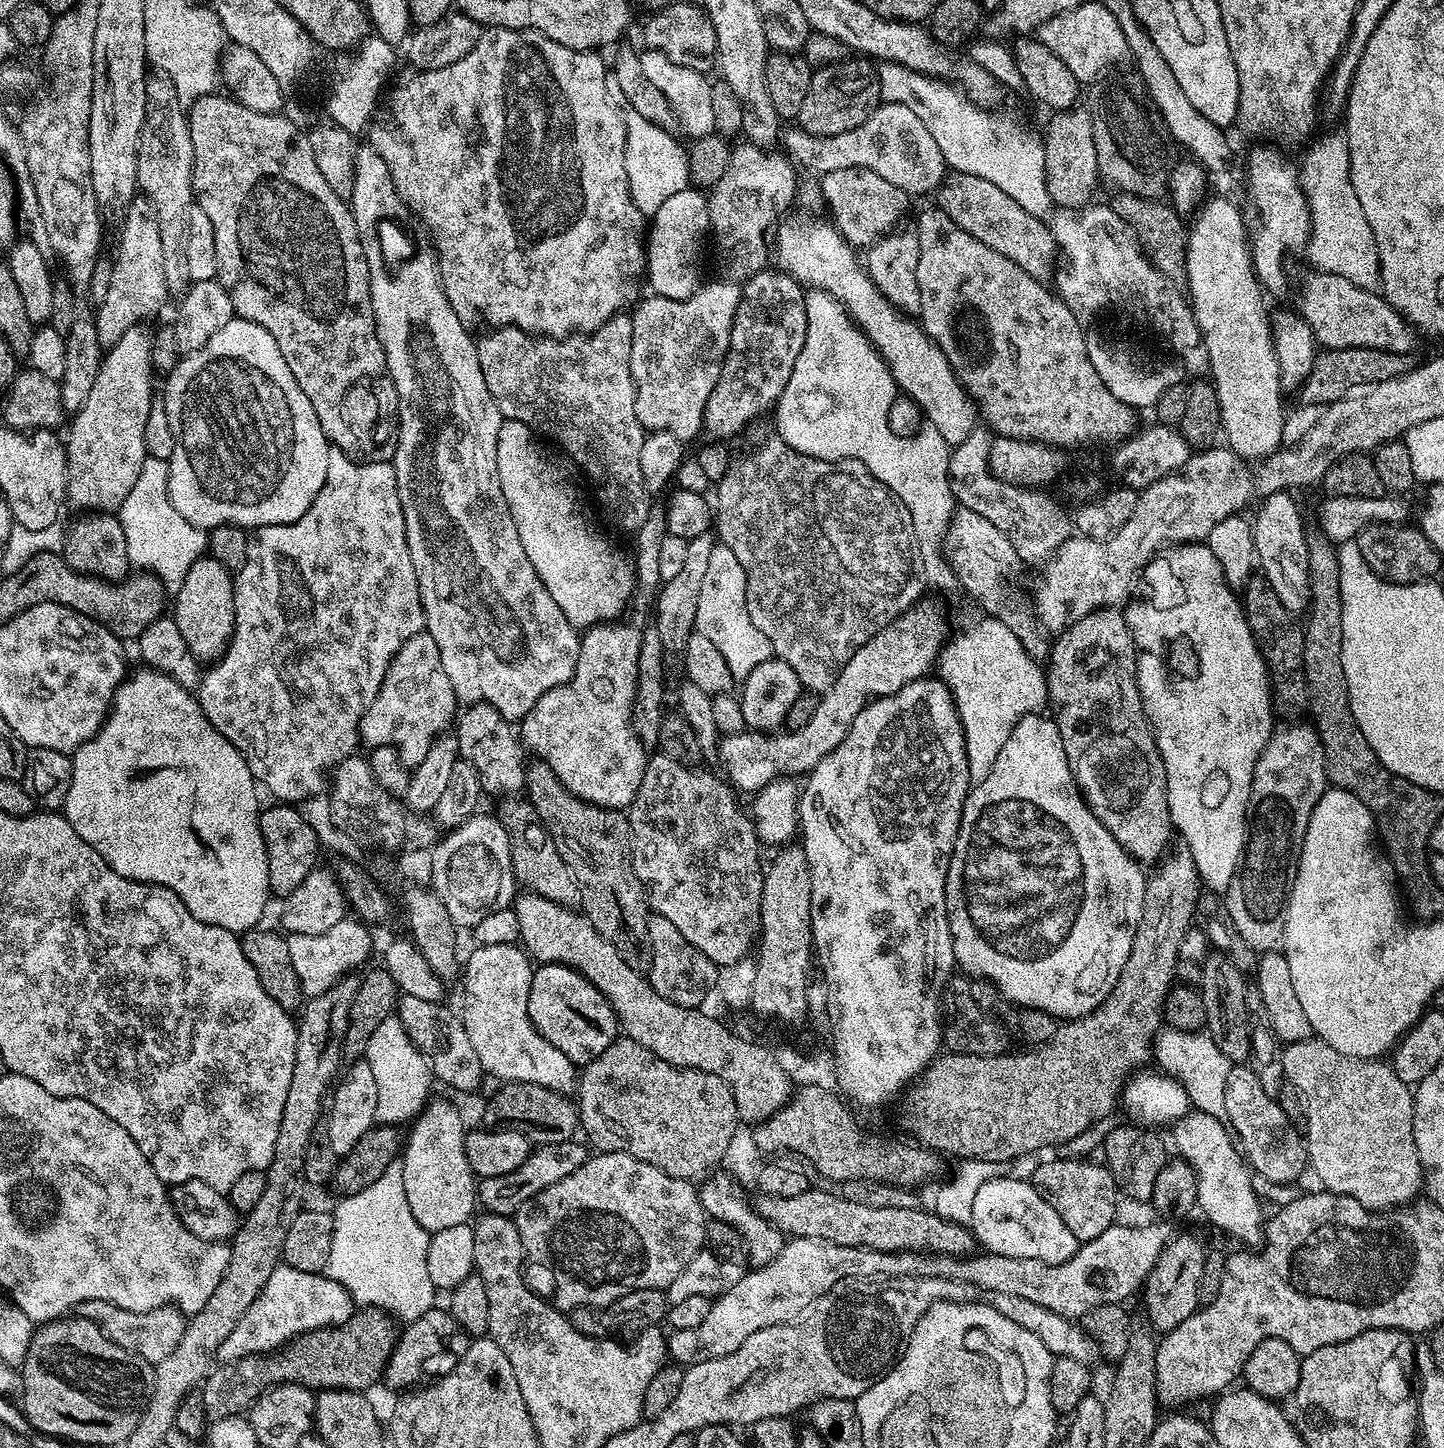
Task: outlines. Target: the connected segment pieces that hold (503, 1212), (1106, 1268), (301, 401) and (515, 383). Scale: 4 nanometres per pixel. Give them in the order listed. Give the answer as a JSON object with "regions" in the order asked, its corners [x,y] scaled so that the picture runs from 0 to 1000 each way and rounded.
{"regions":[[[[397,786],[392,789],[375,790],[369,792],[368,797],[359,805],[359,808],[353,808],[353,811],[345,811],[342,814],[334,814],[331,818],[331,831],[335,837],[341,837],[346,840],[357,840],[357,837],[370,825],[378,822],[378,819],[384,819],[384,816],[389,816],[389,814],[398,811],[400,805],[403,805],[408,800],[407,792],[401,790],[401,787]]],[[[803,843],[787,848],[772,845],[765,852],[760,852],[760,855],[750,857],[744,869],[735,873],[722,873],[716,869],[699,869],[688,865],[671,866],[667,869],[650,867],[641,865],[609,865],[605,862],[580,860],[574,856],[552,854],[544,858],[542,866],[539,866],[536,872],[521,875],[520,876],[521,878],[517,879],[513,884],[508,885],[505,890],[503,887],[493,898],[492,907],[489,907],[489,910],[481,919],[463,919],[461,923],[463,936],[472,943],[483,942],[492,938],[500,938],[511,932],[511,930],[514,930],[514,927],[517,927],[517,924],[519,924],[522,919],[530,916],[548,914],[555,911],[580,885],[588,884],[589,881],[605,883],[607,881],[652,881],[656,884],[666,884],[668,887],[673,887],[681,894],[688,892],[705,894],[705,896],[711,896],[718,902],[724,902],[724,905],[730,905],[730,907],[735,907],[740,910],[750,910],[753,906],[764,901],[778,901],[780,895],[790,890],[793,883],[801,872],[803,866],[810,858],[810,850],[809,851],[808,847],[810,848],[810,846]]],[[[161,220],[154,227],[151,227],[139,242],[125,245],[123,253],[120,253],[120,256],[116,258],[114,262],[116,263],[114,264],[114,271],[112,271],[114,282],[120,294],[123,294],[121,296],[120,311],[118,316],[116,318],[116,346],[124,355],[129,358],[130,360],[141,366],[146,366],[154,362],[163,362],[165,365],[177,366],[188,362],[200,362],[209,358],[209,355],[215,352],[217,344],[220,344],[220,338],[223,338],[227,329],[229,305],[220,291],[220,286],[217,286],[217,280],[215,280],[215,275],[209,272],[209,267],[206,267],[204,258],[201,258],[201,253],[198,253],[198,247],[195,247],[195,242],[193,242],[193,236],[190,236],[190,233],[187,233],[187,231],[181,228],[181,225],[172,221]]],[[[430,217],[422,220],[414,228],[398,232],[369,232],[368,229],[352,225],[341,227],[330,235],[331,253],[334,253],[337,269],[339,269],[347,288],[361,291],[375,302],[382,303],[389,309],[387,311],[407,328],[408,333],[413,336],[413,345],[418,350],[419,355],[436,369],[443,367],[453,350],[452,343],[445,330],[445,305],[447,296],[442,291],[440,267],[436,257],[438,233],[438,219]]]]}

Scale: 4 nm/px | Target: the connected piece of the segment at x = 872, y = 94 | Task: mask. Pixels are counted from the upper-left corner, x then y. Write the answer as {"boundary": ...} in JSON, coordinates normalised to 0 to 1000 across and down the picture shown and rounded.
{"boundary":[[[588,40],[564,48],[561,62],[558,62],[558,68],[555,70],[555,76],[553,76],[551,85],[558,93],[564,94],[586,93],[586,90],[597,87],[597,84],[600,84],[600,81],[602,81],[602,79],[605,79],[605,76],[611,71],[607,48],[607,45],[601,40]]]}

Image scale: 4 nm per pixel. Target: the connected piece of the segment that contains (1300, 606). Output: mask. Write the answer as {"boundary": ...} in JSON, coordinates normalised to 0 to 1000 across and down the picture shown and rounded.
{"boundary":[[[883,340],[875,343],[873,352],[867,359],[867,368],[872,394],[876,401],[882,405],[885,416],[896,424],[905,423],[909,416],[907,407],[907,388],[906,387],[906,367],[900,357],[897,342],[892,340]]]}

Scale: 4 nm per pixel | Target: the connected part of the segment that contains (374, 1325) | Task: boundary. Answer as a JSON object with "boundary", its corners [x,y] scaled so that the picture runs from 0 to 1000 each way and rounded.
{"boundary":[[[253,903],[244,908],[238,914],[221,917],[219,920],[212,920],[210,923],[205,923],[196,932],[192,932],[188,935],[171,936],[163,939],[161,942],[152,942],[148,944],[140,956],[141,973],[145,981],[171,976],[182,961],[191,958],[192,956],[208,956],[209,958],[217,960],[236,959],[243,961],[252,961],[259,958],[260,955],[262,956],[266,950],[266,944],[269,943],[271,931],[276,925],[275,918],[271,918],[271,914],[272,914],[272,912],[267,907],[260,903]]]}

